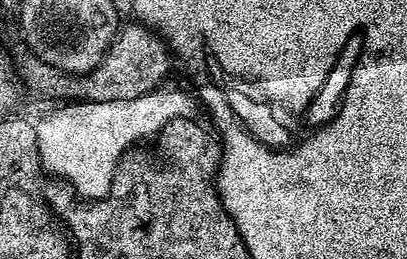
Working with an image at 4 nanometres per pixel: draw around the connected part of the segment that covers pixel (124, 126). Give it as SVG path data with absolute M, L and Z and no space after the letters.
M158 86L134 100L100 101L99 103L70 101L67 107L62 107L51 115L43 114L36 123L42 166L49 174L66 180L73 187L75 195L83 200L105 199L113 192L119 166L131 148L149 135L150 138L157 136L170 121L192 119L199 114L197 111L200 111L200 103L195 96L193 99L182 87L168 86Z

